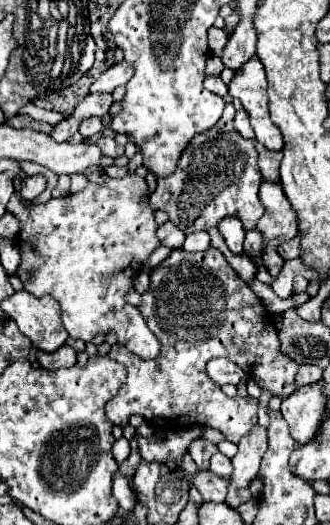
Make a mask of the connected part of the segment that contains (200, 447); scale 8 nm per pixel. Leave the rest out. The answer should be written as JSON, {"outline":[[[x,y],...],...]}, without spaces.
{"outline":[[[203,438],[193,440],[191,446],[189,446],[189,454],[195,460],[195,464],[197,464],[199,470],[209,470],[209,458],[215,452],[217,452],[217,446],[211,444],[211,442],[207,442],[207,440],[203,440]]]}

